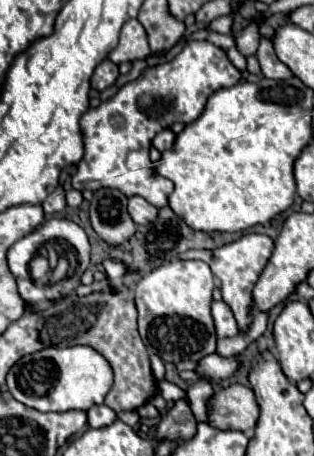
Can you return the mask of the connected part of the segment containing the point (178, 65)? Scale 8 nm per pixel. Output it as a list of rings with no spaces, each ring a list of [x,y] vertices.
[[[188,40],[184,48],[168,62],[148,66],[140,78],[124,84],[116,96],[88,110],[80,118],[84,156],[72,178],[76,190],[116,188],[126,196],[142,196],[156,208],[168,204],[174,184],[154,170],[150,160],[152,138],[174,122],[194,122],[210,94],[240,82],[240,72],[232,66],[226,52],[210,42]]]

